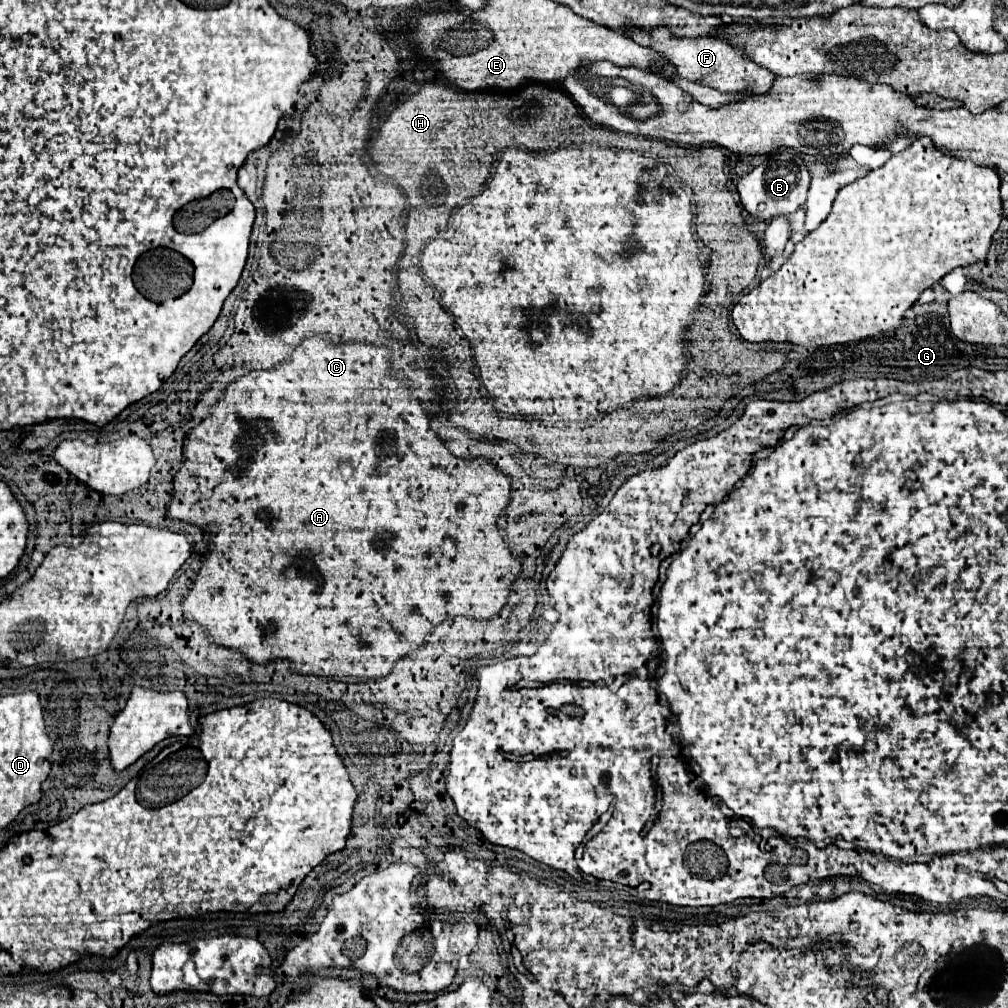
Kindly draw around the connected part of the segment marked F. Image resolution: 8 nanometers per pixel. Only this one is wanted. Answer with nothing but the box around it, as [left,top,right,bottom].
[626,29,774,95]

